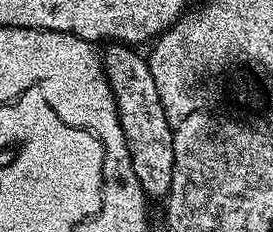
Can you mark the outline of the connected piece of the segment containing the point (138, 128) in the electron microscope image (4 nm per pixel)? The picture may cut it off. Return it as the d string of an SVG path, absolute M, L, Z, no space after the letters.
M110 42L101 49L102 73L110 84L114 95L114 105L124 130L126 145L132 158L132 170L147 197L164 198L172 186L172 166L174 165L174 128L164 114L160 104L160 94L156 94L156 82L152 82L150 66L145 55L131 45Z

